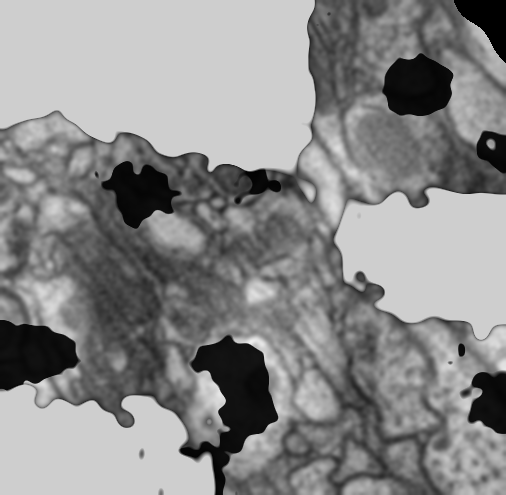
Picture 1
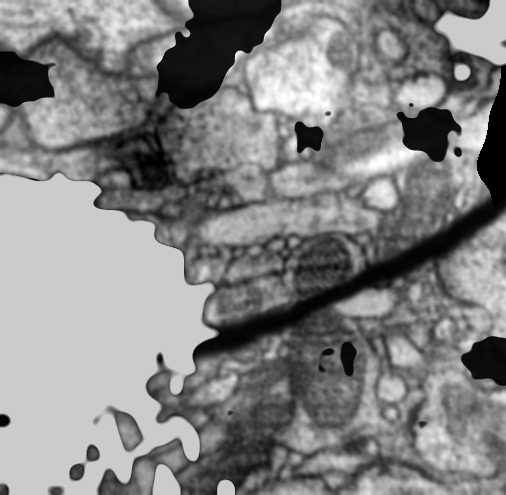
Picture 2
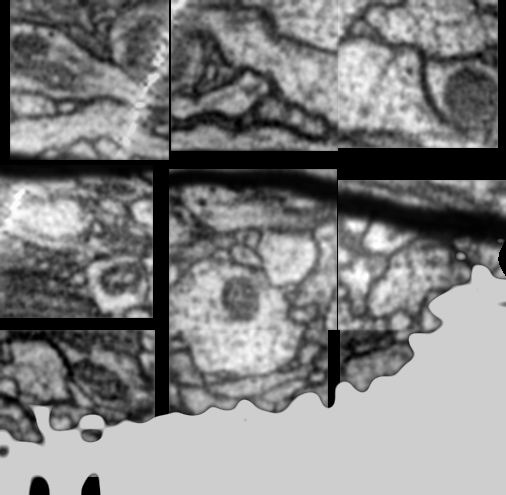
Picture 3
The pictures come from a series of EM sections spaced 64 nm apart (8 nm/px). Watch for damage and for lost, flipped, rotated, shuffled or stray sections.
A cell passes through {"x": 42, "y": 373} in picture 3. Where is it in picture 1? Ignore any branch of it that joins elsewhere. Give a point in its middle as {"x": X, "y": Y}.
{"x": 65, "y": 306}

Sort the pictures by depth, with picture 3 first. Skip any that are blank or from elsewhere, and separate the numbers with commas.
3, 1, 2

